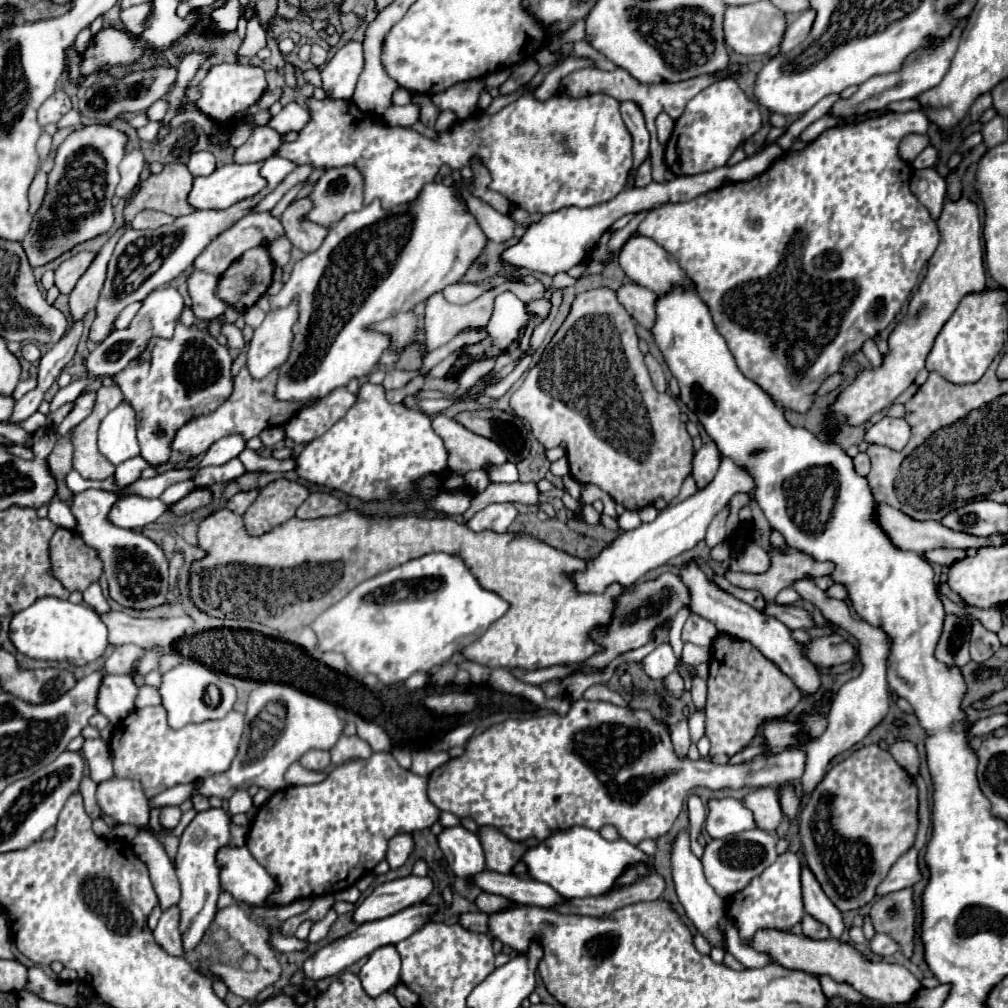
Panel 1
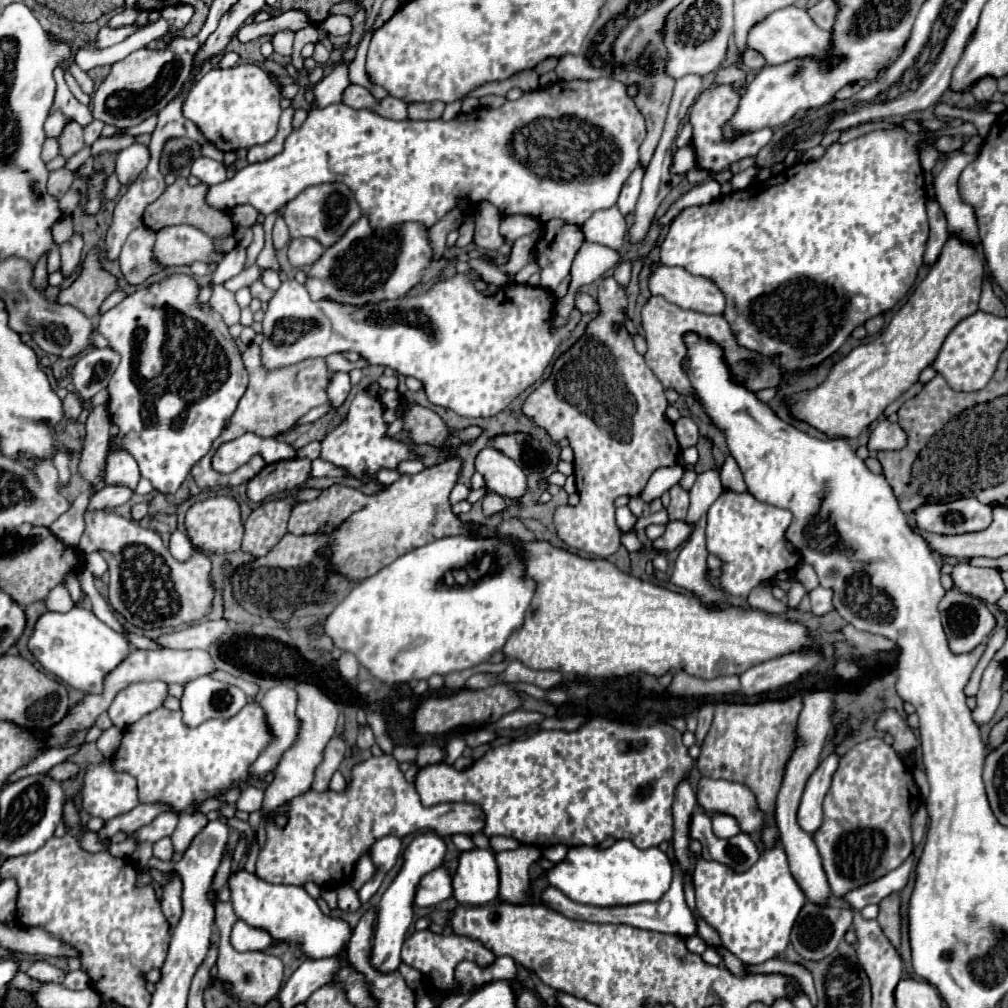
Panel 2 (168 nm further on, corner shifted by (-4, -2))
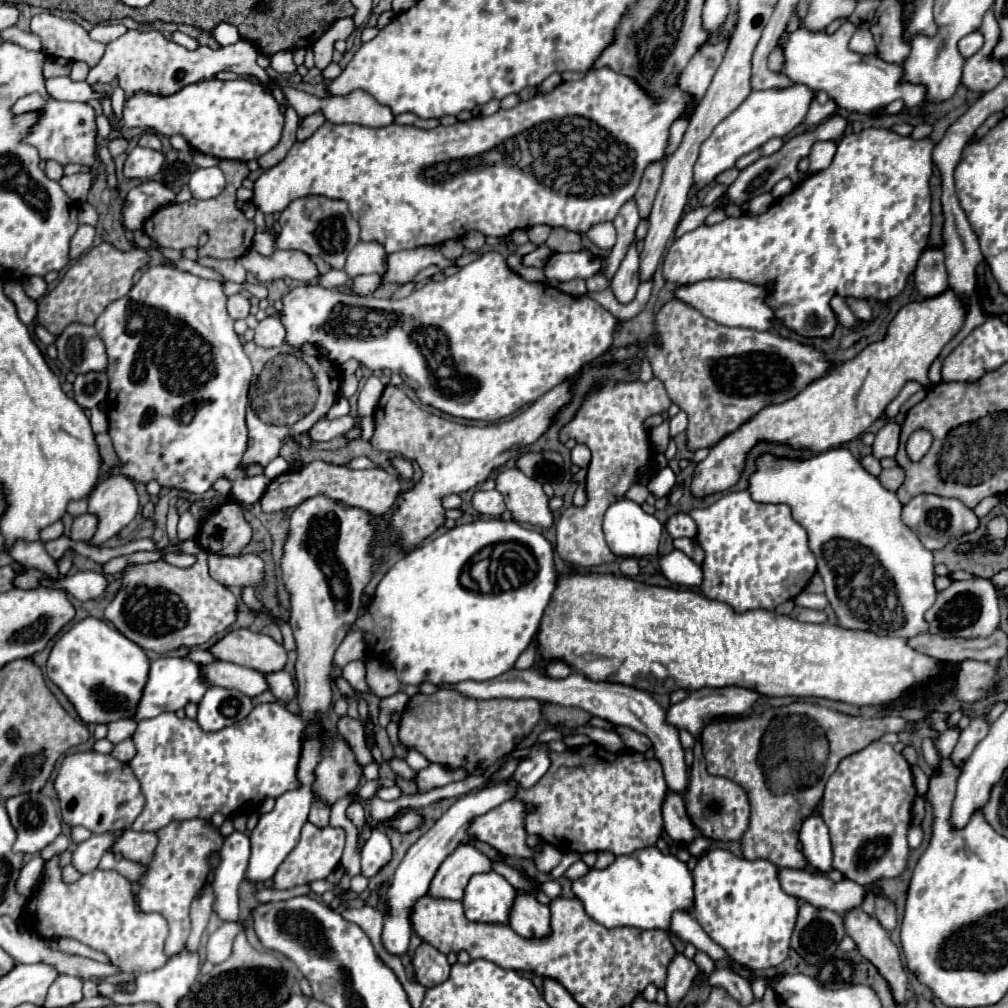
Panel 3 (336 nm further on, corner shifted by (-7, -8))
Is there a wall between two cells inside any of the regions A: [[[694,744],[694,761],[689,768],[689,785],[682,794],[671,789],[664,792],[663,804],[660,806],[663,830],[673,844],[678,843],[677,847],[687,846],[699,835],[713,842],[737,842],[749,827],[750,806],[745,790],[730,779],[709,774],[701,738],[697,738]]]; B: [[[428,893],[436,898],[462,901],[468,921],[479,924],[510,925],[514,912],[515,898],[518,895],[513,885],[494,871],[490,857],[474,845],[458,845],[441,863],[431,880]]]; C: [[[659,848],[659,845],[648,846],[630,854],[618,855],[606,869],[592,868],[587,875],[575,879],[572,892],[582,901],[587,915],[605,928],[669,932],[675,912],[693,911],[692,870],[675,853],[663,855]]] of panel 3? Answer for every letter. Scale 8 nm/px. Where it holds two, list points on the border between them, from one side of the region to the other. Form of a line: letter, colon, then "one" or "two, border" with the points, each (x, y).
A: two, border (682, 794), (683, 807), (686, 810), (687, 818), (699, 834)
B: two, border (493, 870), (475, 874), (468, 881), (462, 900)
C: one

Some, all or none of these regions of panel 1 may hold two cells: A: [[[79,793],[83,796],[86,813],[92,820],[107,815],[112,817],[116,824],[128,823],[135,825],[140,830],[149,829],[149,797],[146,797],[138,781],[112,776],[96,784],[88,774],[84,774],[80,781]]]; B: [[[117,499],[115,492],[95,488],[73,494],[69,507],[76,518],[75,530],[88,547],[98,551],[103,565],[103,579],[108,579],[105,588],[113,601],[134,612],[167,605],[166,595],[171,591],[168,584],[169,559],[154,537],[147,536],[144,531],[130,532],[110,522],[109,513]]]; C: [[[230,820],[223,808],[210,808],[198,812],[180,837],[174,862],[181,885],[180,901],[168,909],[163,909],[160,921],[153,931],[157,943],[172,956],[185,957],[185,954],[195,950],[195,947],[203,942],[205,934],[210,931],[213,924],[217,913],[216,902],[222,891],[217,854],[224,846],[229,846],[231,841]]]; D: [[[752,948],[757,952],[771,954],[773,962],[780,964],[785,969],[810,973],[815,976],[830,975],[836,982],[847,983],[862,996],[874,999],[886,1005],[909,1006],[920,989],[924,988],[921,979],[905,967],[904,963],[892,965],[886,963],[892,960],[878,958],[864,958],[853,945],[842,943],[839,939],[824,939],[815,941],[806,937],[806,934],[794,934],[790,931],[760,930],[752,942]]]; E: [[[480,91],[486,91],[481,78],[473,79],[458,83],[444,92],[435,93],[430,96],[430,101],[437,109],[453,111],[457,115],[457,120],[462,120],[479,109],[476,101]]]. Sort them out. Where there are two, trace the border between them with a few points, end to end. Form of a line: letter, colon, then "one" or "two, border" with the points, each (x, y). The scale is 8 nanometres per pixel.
A: two, border (97, 784), (95, 800), (103, 814)
B: one
C: two, border (177, 904), (176, 906), (179, 911), (178, 929), (181, 946), (185, 953)
D: one
E: one

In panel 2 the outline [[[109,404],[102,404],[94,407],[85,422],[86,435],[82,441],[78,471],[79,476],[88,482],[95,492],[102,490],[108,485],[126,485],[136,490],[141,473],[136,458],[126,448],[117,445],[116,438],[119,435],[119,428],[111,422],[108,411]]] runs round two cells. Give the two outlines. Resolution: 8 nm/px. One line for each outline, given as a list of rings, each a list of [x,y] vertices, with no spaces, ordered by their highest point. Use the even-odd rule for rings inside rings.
[[[109,404],[94,407],[85,422],[86,435],[82,441],[78,471],[79,476],[88,482],[95,492],[106,484],[106,458],[109,451],[109,429],[111,417]]]
[[[111,422],[109,451],[106,458],[106,484],[126,485],[136,490],[141,473],[136,458],[126,448],[117,445],[119,428]]]

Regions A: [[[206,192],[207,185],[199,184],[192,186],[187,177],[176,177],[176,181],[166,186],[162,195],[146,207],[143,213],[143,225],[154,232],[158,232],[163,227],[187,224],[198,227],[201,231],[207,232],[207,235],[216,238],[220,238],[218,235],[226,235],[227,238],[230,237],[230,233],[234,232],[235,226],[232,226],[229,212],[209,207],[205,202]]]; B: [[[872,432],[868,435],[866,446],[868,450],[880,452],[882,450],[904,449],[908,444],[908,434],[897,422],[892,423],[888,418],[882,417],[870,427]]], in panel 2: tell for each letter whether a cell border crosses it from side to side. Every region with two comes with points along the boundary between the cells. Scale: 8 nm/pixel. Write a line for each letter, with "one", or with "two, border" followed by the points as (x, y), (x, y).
A: one
B: one

